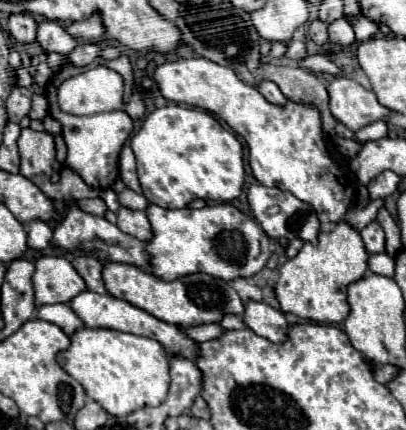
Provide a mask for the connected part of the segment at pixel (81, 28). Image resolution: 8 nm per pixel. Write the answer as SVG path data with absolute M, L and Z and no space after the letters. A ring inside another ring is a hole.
M91 16L89 20L83 20L83 22L73 22L67 30L71 36L85 38L89 42L97 42L105 34L105 28L103 28L99 16Z

